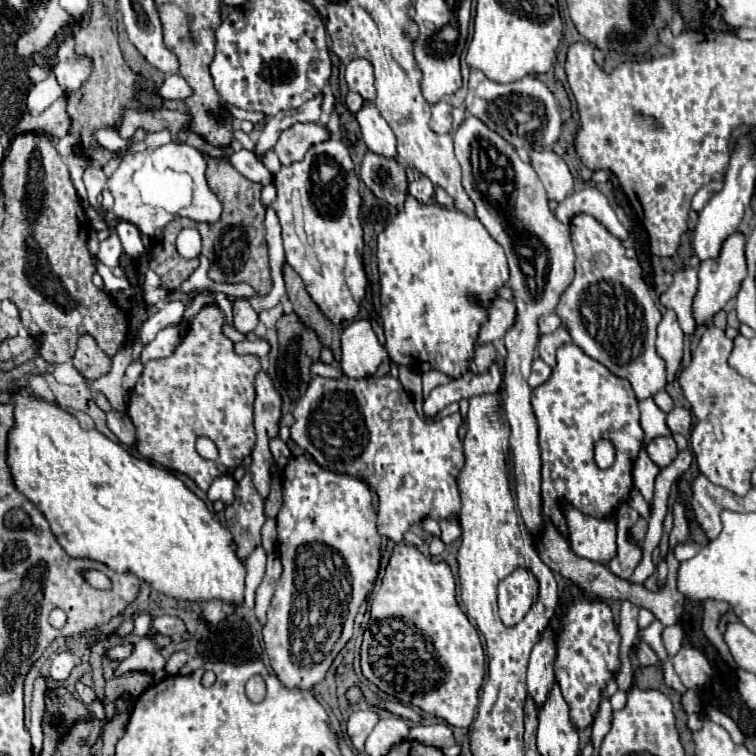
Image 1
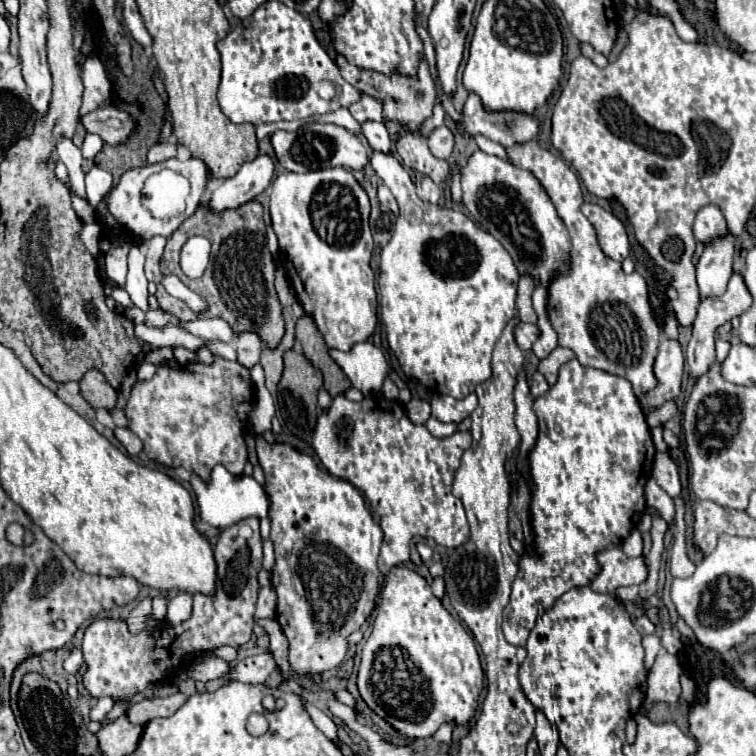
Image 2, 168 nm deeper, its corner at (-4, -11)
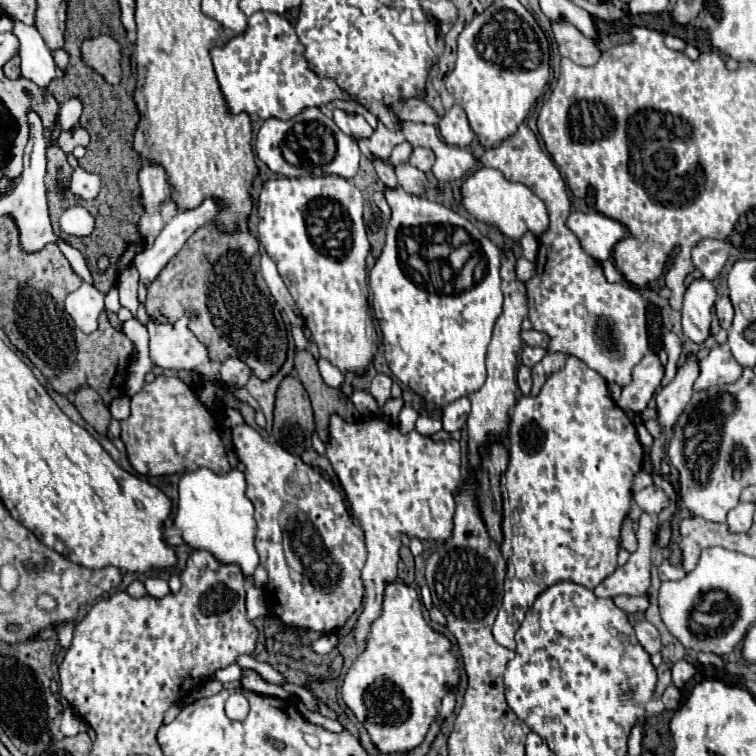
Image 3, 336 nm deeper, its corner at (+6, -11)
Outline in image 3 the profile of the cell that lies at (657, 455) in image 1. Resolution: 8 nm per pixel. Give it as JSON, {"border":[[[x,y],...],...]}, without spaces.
{"border":[[[648,486],[648,488],[640,490],[640,492],[636,492],[634,500],[644,512],[648,512],[652,516],[656,516],[660,510],[664,510],[670,504],[666,492],[662,488],[658,488],[658,486]]]}

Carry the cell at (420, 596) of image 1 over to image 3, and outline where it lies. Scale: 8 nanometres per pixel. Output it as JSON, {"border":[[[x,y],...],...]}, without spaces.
{"border":[[[400,580],[388,582],[384,588],[384,602],[382,602],[382,614],[372,622],[370,634],[360,646],[360,652],[356,660],[352,662],[344,684],[342,684],[342,698],[346,706],[354,712],[354,716],[366,726],[372,742],[376,748],[384,754],[394,752],[406,752],[416,748],[432,720],[438,716],[438,702],[446,696],[446,688],[458,688],[460,684],[460,668],[458,658],[452,652],[452,642],[436,632],[422,616],[422,600],[414,586],[404,584]]]}

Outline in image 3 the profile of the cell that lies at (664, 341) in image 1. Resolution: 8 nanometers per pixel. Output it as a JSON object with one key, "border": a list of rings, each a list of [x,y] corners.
{"border":[[[656,352],[646,354],[640,364],[632,370],[632,384],[622,388],[622,396],[618,406],[626,412],[640,414],[648,402],[652,400],[654,392],[660,388],[660,380],[664,376],[664,366]]]}

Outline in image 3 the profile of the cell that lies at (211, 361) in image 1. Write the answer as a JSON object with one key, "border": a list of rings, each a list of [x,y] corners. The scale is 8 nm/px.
{"border":[[[156,376],[154,382],[146,384],[144,390],[132,398],[132,412],[134,416],[130,420],[120,422],[120,438],[126,444],[128,460],[136,472],[144,476],[164,476],[198,470],[202,466],[216,474],[226,474],[230,470],[226,448],[218,434],[220,406],[208,408],[202,404],[196,388],[180,378]]]}

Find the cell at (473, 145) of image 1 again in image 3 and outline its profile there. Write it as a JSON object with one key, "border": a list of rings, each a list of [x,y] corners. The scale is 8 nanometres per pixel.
{"border":[[[480,166],[472,174],[468,174],[460,188],[462,206],[480,222],[496,228],[502,236],[508,240],[520,244],[522,236],[526,232],[532,232],[536,238],[540,238],[548,230],[548,212],[544,202],[522,182],[508,180],[500,170],[490,166]]]}

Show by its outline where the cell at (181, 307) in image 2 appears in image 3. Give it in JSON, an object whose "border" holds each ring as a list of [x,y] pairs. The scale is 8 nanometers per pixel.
{"border":[[[212,222],[198,228],[188,238],[184,248],[162,268],[158,278],[148,284],[146,312],[148,316],[160,322],[176,322],[186,312],[194,312],[196,318],[188,324],[188,328],[208,346],[210,358],[222,362],[228,356],[240,356],[252,368],[252,372],[262,380],[270,378],[286,358],[288,332],[282,314],[276,308],[276,300],[270,296],[270,290],[260,272],[258,240],[248,228],[224,232]]]}

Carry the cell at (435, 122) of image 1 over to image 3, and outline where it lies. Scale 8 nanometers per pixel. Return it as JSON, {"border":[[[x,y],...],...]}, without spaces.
{"border":[[[418,146],[418,148],[414,148],[414,152],[410,156],[410,164],[420,168],[422,172],[428,172],[432,168],[432,164],[434,164],[434,152],[430,148]]]}

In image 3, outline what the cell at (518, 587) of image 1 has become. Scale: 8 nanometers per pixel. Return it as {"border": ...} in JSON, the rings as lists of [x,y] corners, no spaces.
{"border":[[[568,356],[566,366],[562,370],[554,372],[546,380],[546,384],[544,384],[544,388],[540,390],[538,396],[522,396],[516,402],[512,418],[510,418],[510,464],[508,464],[508,472],[506,472],[506,478],[504,478],[504,482],[506,482],[504,484],[506,486],[506,492],[504,492],[504,522],[502,522],[504,542],[502,542],[502,548],[500,548],[502,556],[508,562],[508,574],[506,574],[506,584],[504,584],[504,600],[502,600],[498,618],[496,618],[494,628],[492,628],[492,634],[494,634],[498,644],[502,644],[508,650],[516,648],[514,634],[516,634],[518,626],[522,624],[526,610],[534,604],[536,596],[540,594],[540,592],[528,592],[528,588],[550,588],[556,582],[568,580],[568,582],[574,582],[574,584],[580,584],[580,586],[586,586],[586,588],[592,590],[592,588],[596,588],[596,584],[600,584],[600,580],[604,580],[604,576],[614,572],[616,554],[618,554],[618,548],[620,548],[620,528],[622,528],[622,522],[624,522],[624,518],[628,516],[628,510],[630,510],[632,482],[634,482],[634,476],[642,470],[642,458],[644,458],[644,448],[642,448],[642,444],[636,436],[636,428],[634,428],[632,420],[624,414],[624,410],[620,410],[616,406],[616,402],[612,400],[610,390],[608,390],[608,382],[604,380],[604,376],[590,370],[584,362],[580,362],[574,356]]]}

